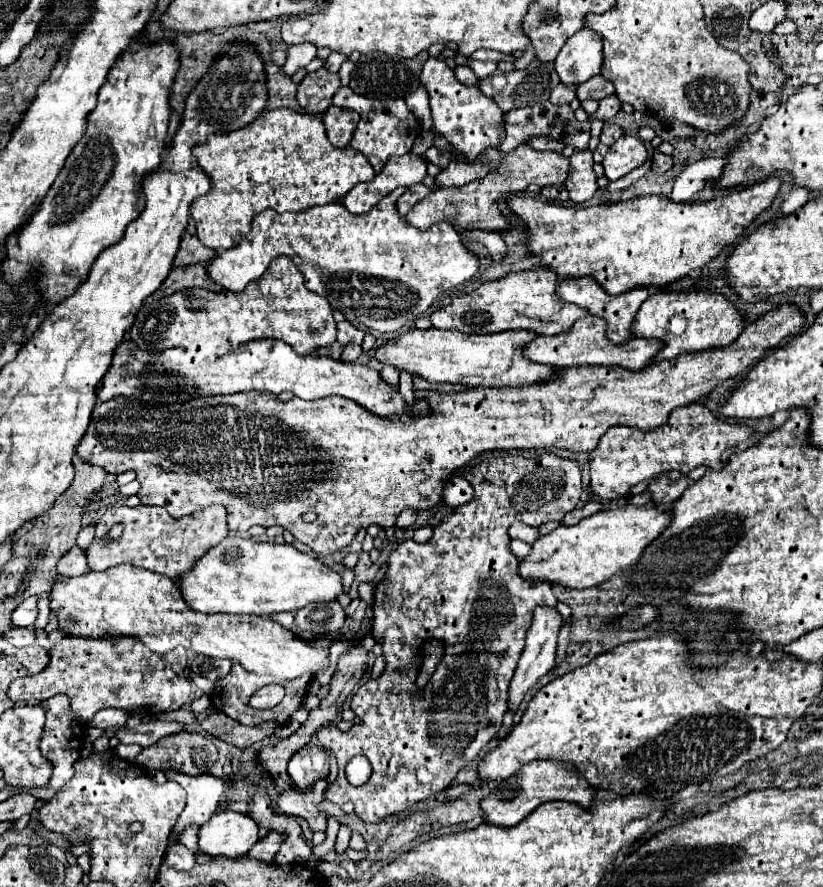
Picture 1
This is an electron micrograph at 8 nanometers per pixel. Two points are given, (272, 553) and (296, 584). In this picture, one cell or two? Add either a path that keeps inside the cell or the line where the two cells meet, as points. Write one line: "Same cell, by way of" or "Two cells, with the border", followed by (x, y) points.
Same cell, by way of (271, 574)

